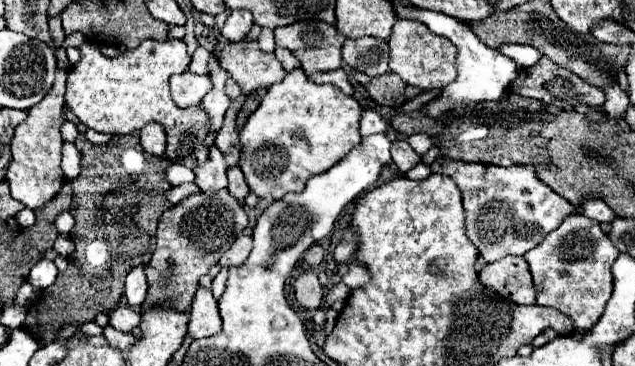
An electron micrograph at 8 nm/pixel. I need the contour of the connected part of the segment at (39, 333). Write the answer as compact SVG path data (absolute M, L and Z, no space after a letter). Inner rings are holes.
M80 129L74 145L82 155L80 175L72 181L74 195L70 213L76 223L68 235L76 249L70 255L68 269L58 275L54 285L42 291L38 303L28 309L26 321L22 323L22 329L28 331L38 341L38 345L52 343L56 329L64 325L82 325L86 321L94 321L98 313L114 311L124 293L124 277L130 273L130 269L142 267L150 261L156 247L156 225L162 213L172 207L166 199L166 191L172 187L166 181L170 159L154 159L154 155L146 155L146 151L140 147L138 131L130 135L114 135L106 145L92 145L86 141L84 129Z

